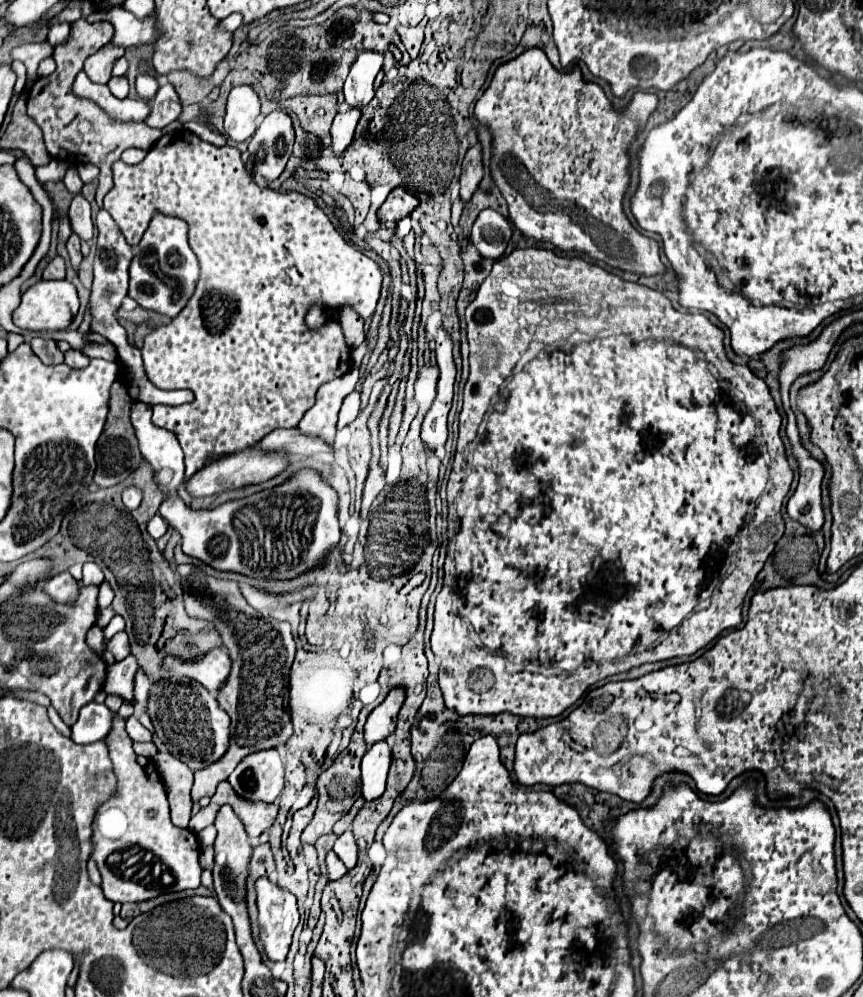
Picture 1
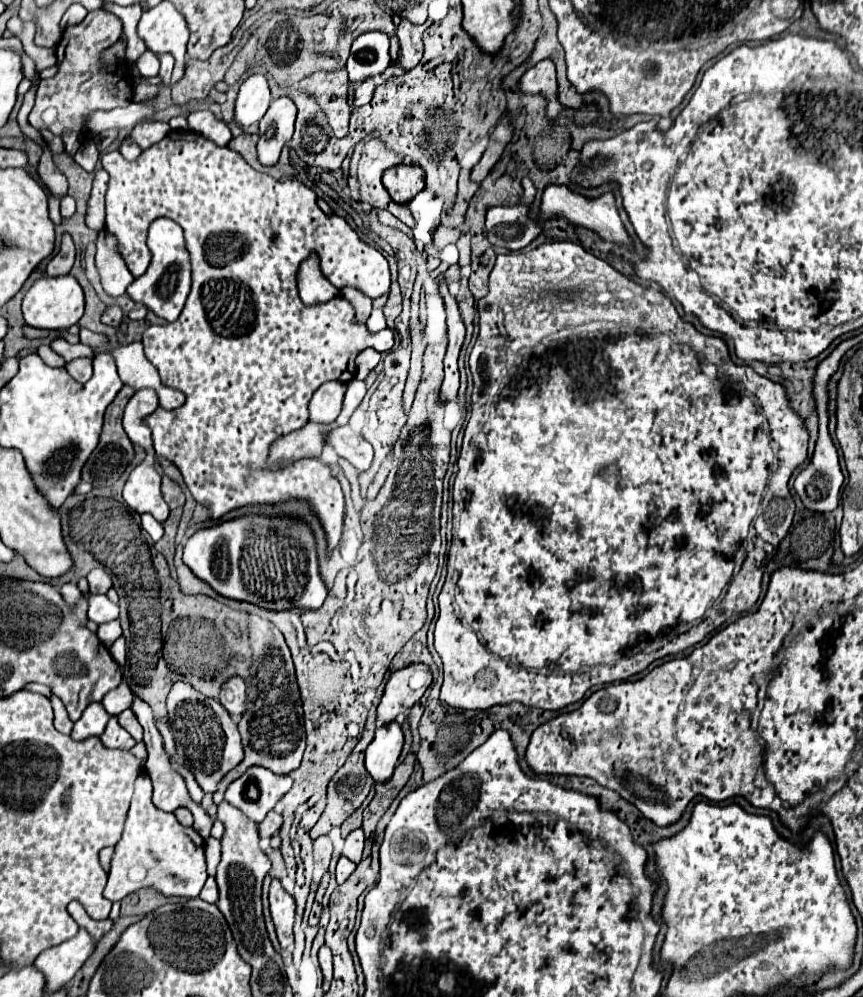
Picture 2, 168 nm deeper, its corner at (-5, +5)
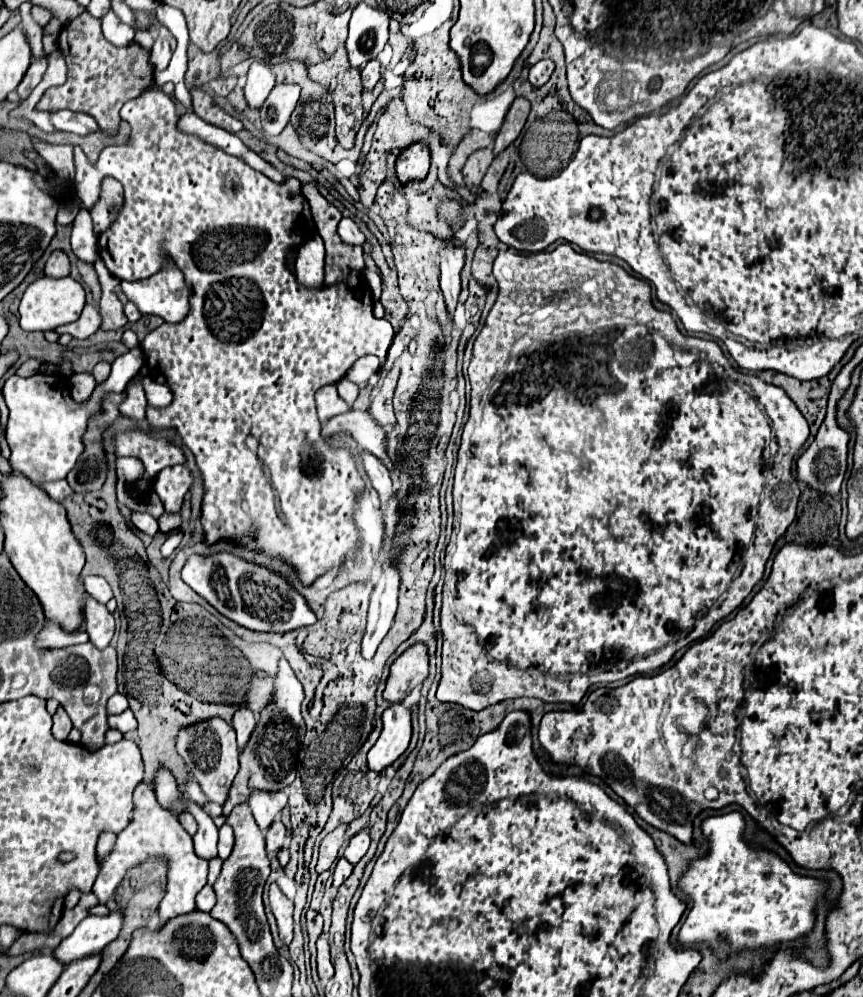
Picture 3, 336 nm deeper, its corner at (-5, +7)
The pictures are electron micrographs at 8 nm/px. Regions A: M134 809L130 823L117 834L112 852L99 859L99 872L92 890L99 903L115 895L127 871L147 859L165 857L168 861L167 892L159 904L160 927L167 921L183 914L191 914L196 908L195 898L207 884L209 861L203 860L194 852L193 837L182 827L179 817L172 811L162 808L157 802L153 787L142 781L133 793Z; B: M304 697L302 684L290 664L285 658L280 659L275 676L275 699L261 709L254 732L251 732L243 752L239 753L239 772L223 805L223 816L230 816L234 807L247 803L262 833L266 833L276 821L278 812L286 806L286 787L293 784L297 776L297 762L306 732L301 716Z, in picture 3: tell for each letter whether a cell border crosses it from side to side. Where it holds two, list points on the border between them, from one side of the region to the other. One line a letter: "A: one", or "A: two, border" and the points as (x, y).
A: one
B: two, border (284, 791), (255, 790), (247, 798), (247, 802)

